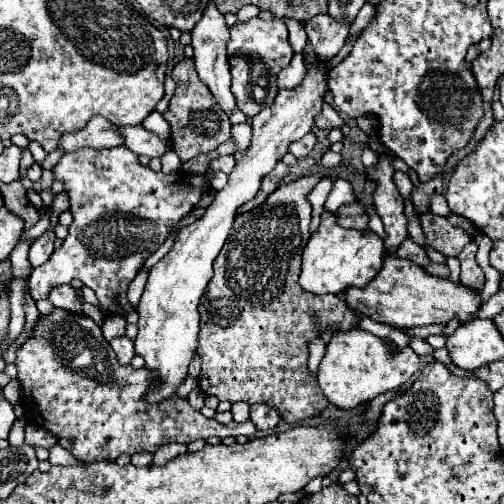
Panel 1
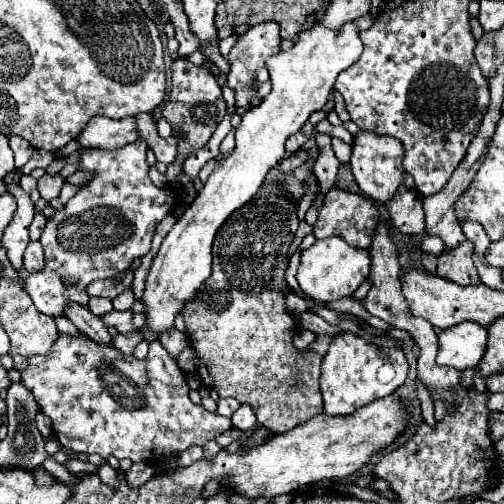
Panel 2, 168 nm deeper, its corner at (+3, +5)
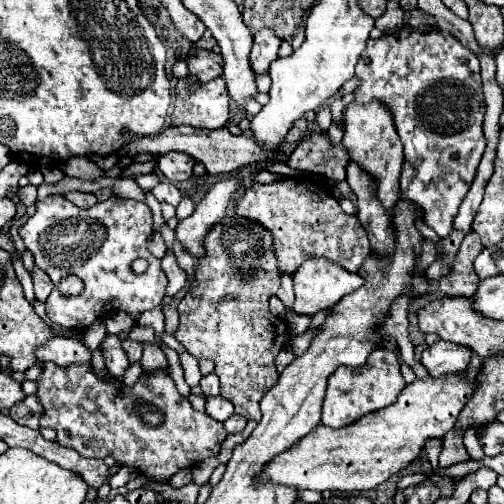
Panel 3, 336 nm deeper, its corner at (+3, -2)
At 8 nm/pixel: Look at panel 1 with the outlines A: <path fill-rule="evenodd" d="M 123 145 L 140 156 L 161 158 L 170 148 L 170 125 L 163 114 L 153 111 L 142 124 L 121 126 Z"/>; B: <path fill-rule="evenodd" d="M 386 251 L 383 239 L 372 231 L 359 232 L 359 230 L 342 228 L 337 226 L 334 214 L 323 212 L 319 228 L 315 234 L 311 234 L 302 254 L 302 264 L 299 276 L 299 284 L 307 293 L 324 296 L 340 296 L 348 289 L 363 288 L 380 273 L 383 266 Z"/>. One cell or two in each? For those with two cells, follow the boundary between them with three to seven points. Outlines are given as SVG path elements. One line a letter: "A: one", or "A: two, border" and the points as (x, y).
A: two, border (141, 125), (155, 133), (169, 143)
B: one

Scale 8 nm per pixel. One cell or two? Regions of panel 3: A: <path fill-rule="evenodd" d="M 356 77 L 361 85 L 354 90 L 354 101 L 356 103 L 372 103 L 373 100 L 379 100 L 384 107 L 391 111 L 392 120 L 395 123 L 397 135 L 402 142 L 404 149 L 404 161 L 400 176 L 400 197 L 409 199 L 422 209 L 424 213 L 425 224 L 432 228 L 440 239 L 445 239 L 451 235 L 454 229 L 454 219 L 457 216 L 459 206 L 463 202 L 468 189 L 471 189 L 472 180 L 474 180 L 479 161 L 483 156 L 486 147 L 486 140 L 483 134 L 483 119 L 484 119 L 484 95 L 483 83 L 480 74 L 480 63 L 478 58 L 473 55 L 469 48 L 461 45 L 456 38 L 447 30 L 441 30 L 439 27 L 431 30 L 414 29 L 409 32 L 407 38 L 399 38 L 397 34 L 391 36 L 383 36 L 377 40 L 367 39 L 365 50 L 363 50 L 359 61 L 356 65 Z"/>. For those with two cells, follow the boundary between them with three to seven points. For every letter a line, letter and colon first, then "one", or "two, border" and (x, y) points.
A: one

